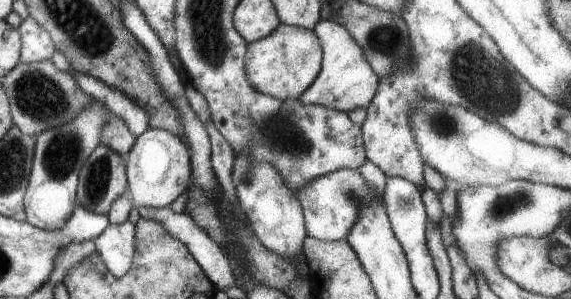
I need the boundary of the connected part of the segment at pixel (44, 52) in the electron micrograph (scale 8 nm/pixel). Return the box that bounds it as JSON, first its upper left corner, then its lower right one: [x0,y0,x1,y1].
[17,17,55,64]

